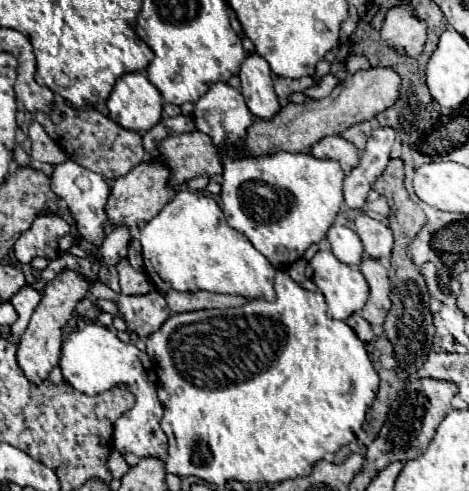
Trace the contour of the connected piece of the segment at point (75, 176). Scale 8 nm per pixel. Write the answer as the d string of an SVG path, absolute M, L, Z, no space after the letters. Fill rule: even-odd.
M65 160L61 164L55 164L55 168L53 168L53 174L51 174L51 190L59 198L63 198L67 202L73 218L77 220L77 230L81 232L81 236L85 240L89 240L91 244L99 246L105 240L105 236L107 236L107 232L105 232L105 224L107 224L105 202L107 202L107 196L109 196L107 182L99 174L95 174L95 172L79 166L77 162ZM81 178L87 178L87 182L79 182Z

